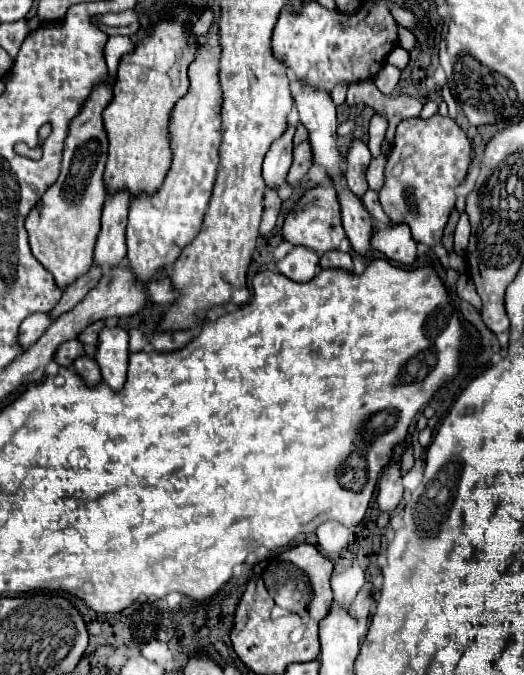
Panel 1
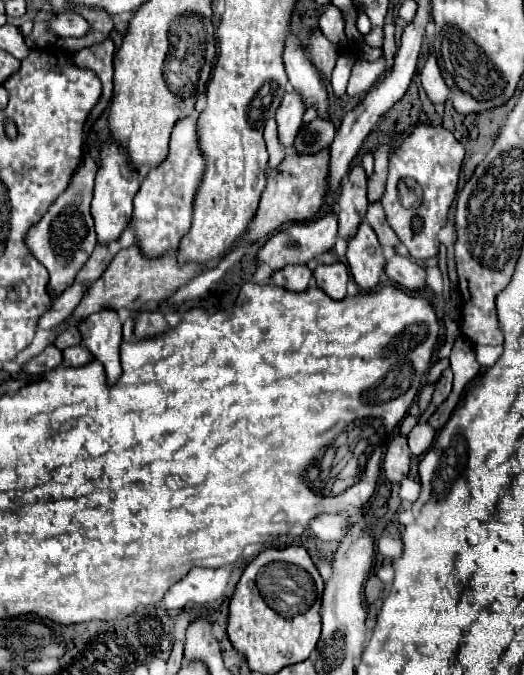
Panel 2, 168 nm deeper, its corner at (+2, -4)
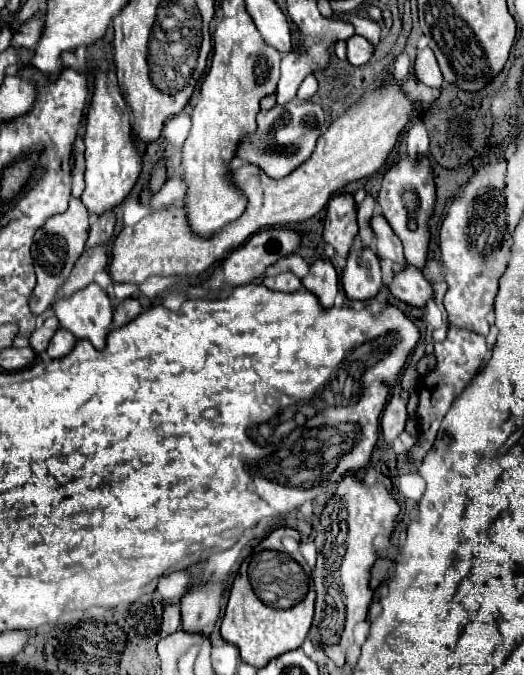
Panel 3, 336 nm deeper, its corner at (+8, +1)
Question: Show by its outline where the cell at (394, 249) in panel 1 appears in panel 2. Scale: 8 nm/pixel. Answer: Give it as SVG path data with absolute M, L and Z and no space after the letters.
M395 256L391 262L387 262L385 266L385 274L389 276L389 280L393 280L395 284L399 284L405 290L421 290L425 286L425 268L421 268L417 262L405 258L405 256Z

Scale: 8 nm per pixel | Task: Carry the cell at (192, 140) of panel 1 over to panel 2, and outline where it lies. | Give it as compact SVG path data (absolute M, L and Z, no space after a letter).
M195 110L191 116L179 120L173 128L171 142L169 142L169 154L163 164L153 168L143 180L141 188L135 196L135 210L133 210L133 228L137 234L137 244L143 250L145 256L157 258L167 254L169 250L177 250L179 240L189 232L191 228L191 214L193 214L193 198L199 186L199 180L205 170L203 156L199 152L197 144L197 120L199 112Z

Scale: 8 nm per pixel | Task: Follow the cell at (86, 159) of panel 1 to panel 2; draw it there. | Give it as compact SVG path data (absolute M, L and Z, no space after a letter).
M83 156L77 172L71 178L69 188L57 198L57 202L49 208L49 212L41 218L41 222L35 224L27 234L27 246L49 272L47 292L51 298L57 298L63 290L67 290L75 282L77 272L83 268L93 248L97 246L97 234L89 212L95 174L97 174L97 162L93 160L93 156Z

